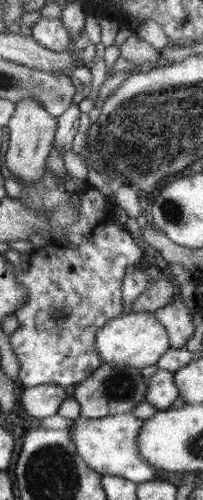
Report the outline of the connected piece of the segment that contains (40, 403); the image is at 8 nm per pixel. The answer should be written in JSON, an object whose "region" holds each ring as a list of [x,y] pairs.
{"region":[[[40,384],[35,387],[24,387],[20,402],[25,413],[30,417],[44,419],[59,412],[59,406],[67,397],[65,387],[52,384]]]}

